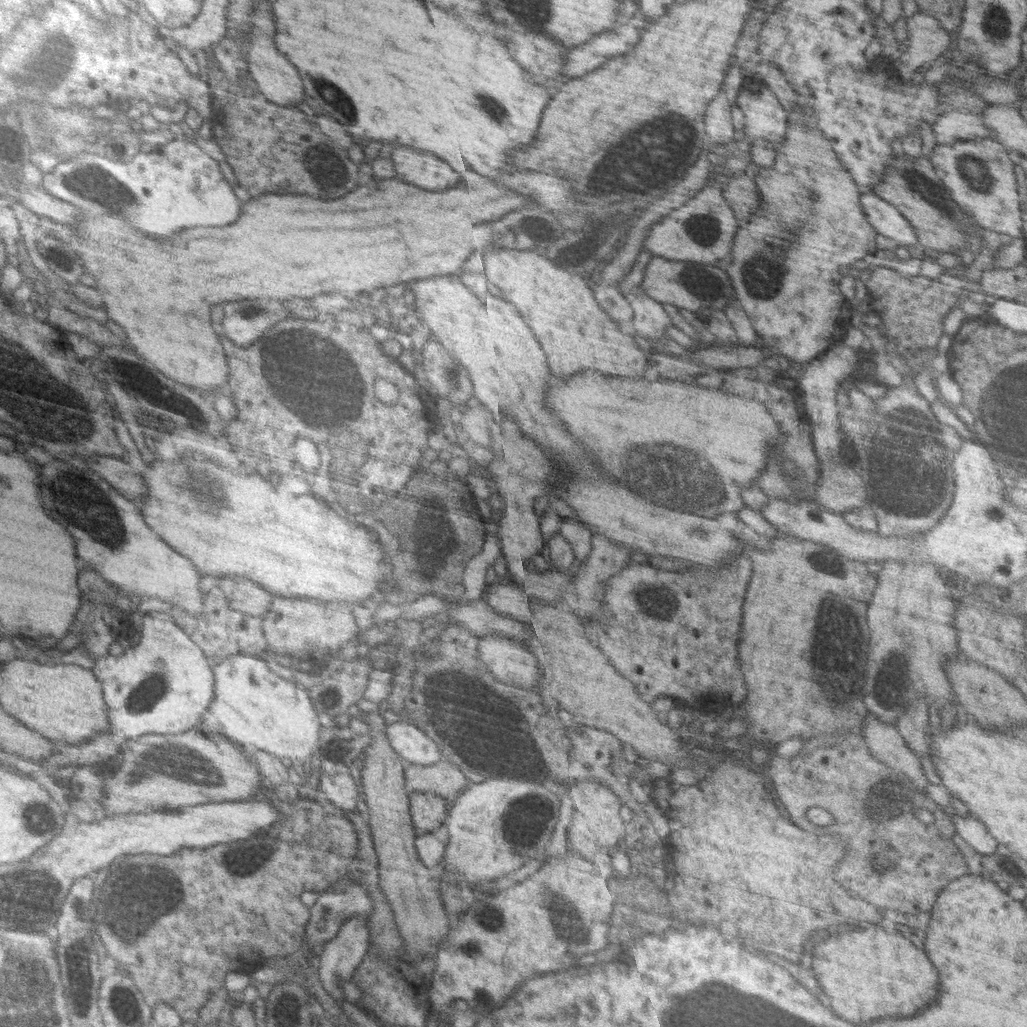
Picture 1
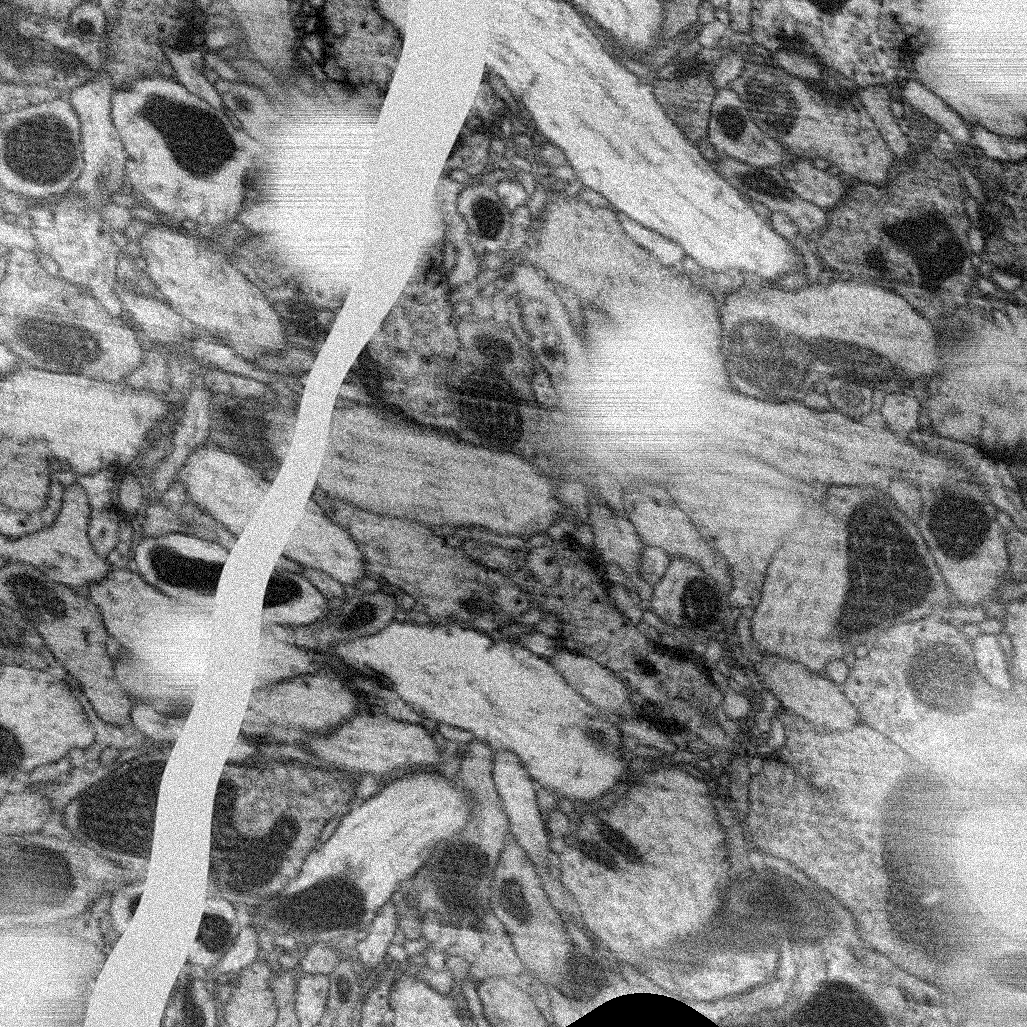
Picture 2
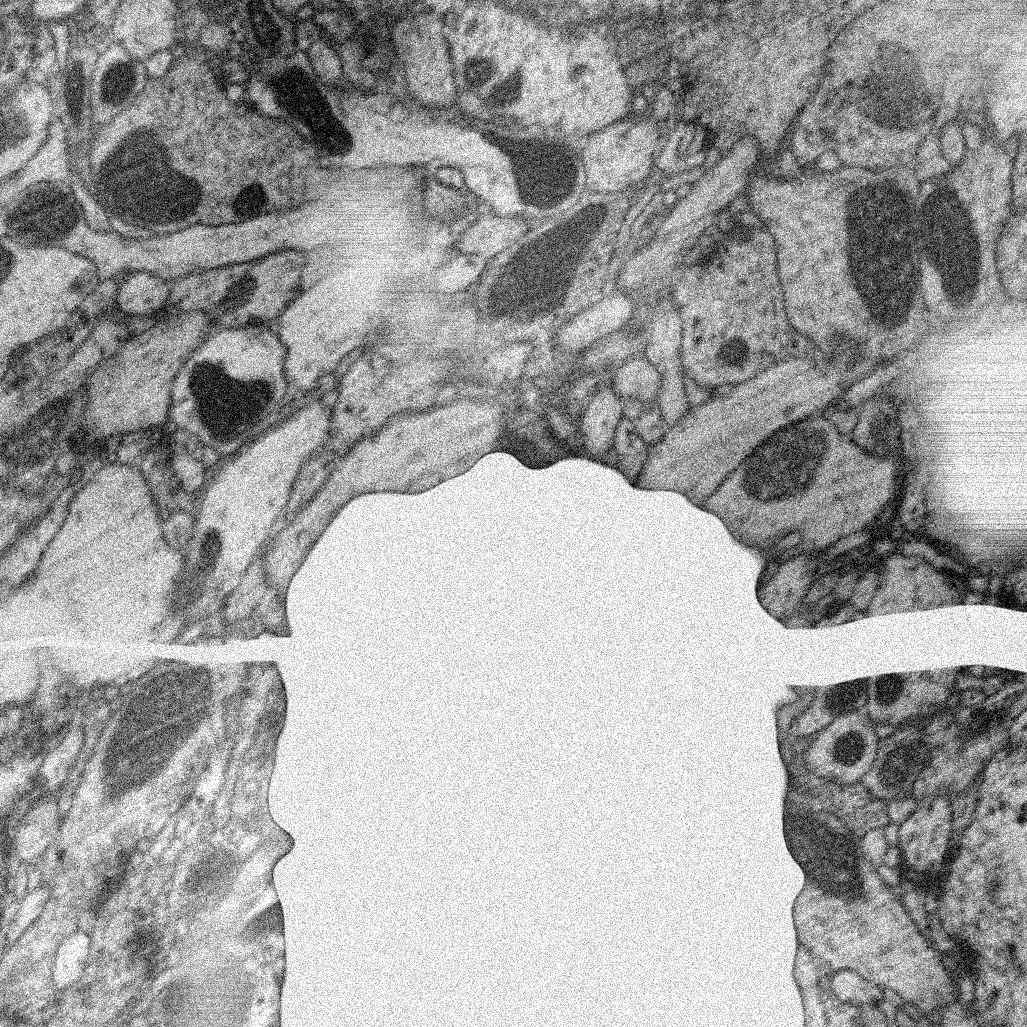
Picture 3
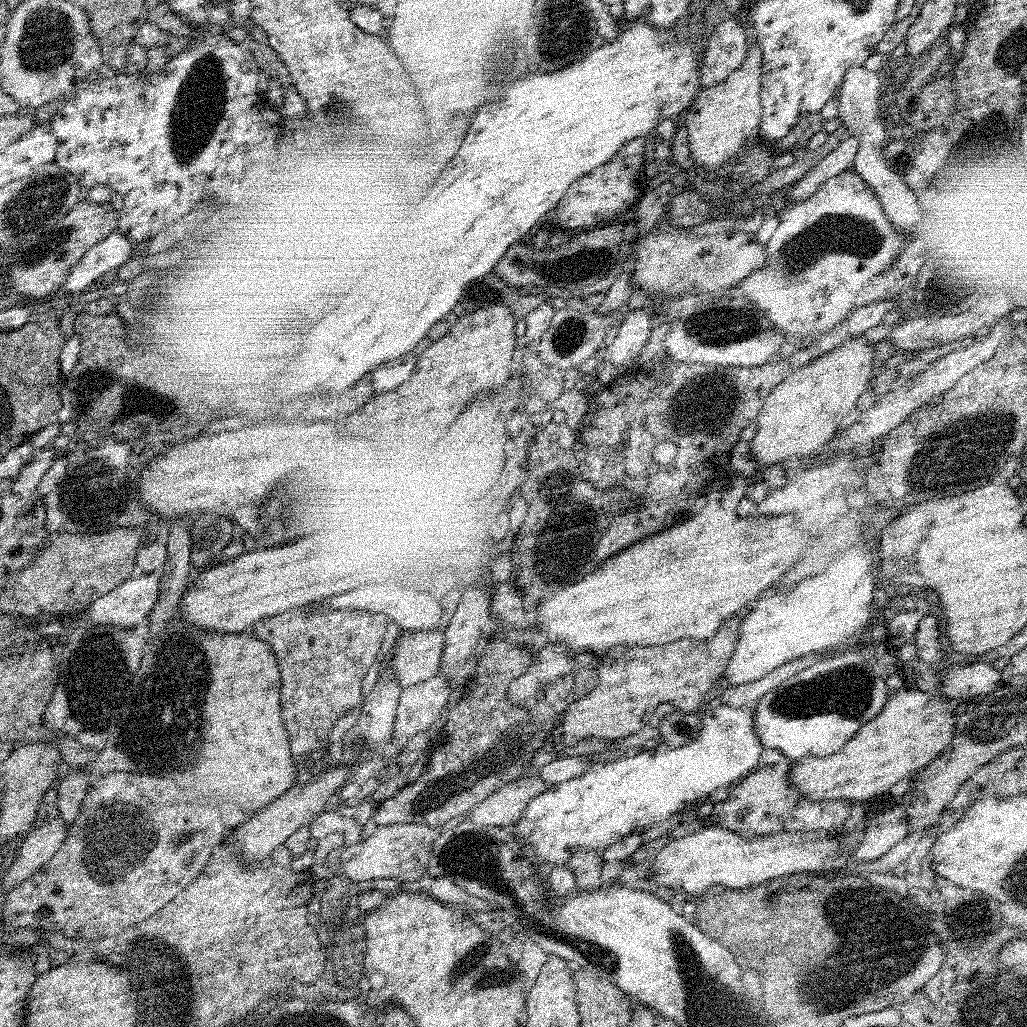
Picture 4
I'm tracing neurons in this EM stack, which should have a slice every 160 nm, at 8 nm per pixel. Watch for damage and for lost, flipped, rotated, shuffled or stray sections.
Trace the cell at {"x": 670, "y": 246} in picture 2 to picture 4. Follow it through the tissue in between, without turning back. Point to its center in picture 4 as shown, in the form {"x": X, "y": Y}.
{"x": 388, "y": 375}

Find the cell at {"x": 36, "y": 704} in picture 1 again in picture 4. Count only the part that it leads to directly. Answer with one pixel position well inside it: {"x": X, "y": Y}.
{"x": 913, "y": 728}

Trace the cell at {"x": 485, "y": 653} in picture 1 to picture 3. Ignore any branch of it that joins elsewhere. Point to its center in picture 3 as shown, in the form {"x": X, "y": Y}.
{"x": 589, "y": 325}

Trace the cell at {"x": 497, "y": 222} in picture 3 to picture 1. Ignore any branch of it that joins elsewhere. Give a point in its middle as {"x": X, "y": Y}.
{"x": 443, "y": 778}

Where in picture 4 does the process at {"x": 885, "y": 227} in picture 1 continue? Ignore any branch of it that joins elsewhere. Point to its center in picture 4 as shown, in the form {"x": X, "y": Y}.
{"x": 111, "y": 253}

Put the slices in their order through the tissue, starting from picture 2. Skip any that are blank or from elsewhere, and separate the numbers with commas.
2, 4, 3, 1

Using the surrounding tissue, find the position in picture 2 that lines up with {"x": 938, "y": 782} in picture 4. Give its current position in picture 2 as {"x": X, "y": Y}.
{"x": 77, "y": 657}

